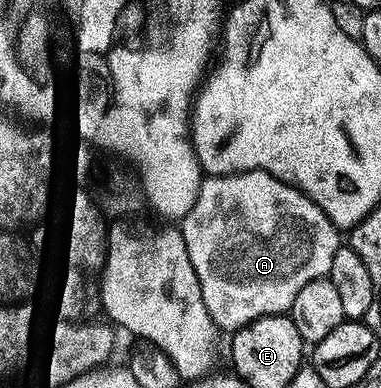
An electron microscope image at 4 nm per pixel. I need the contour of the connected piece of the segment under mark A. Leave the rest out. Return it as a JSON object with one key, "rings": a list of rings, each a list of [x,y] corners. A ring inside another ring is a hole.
{"rings":[[[246,170],[240,174],[228,174],[222,179],[223,187],[219,190],[219,199],[215,202],[215,218],[219,221],[219,231],[215,234],[215,246],[213,242],[213,262],[217,267],[218,277],[223,277],[223,310],[227,313],[227,318],[232,322],[232,327],[247,328],[252,323],[258,322],[260,318],[274,318],[288,313],[287,310],[299,298],[299,293],[306,291],[312,282],[326,279],[330,275],[331,269],[335,266],[335,259],[340,253],[339,237],[341,231],[338,226],[334,226],[329,220],[329,216],[317,205],[308,194],[302,190],[291,186],[287,182],[282,182],[278,175],[270,174],[264,170]]]}

